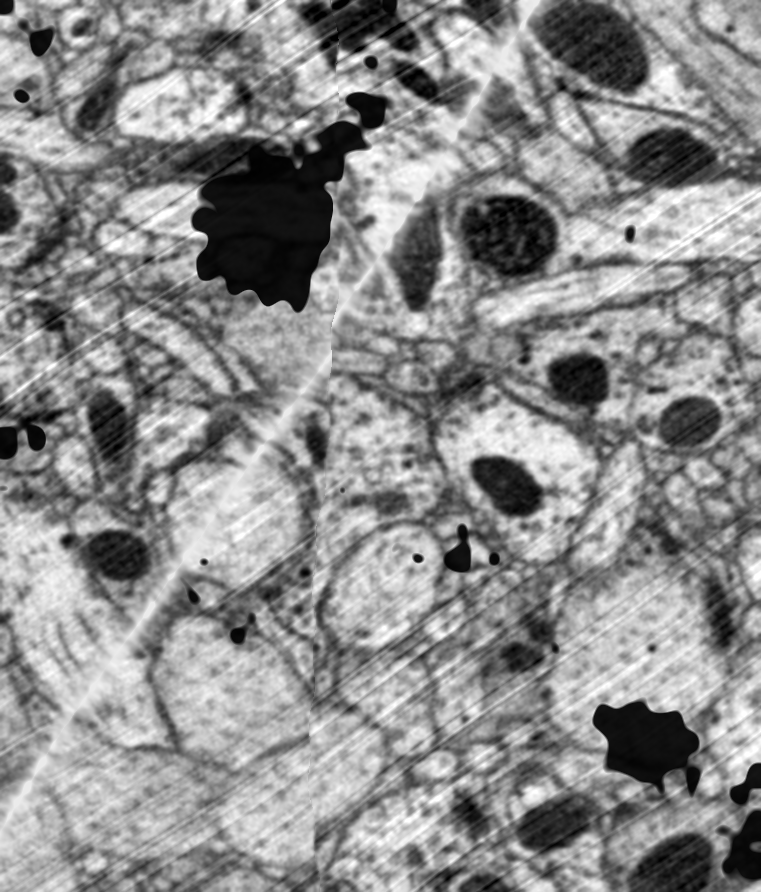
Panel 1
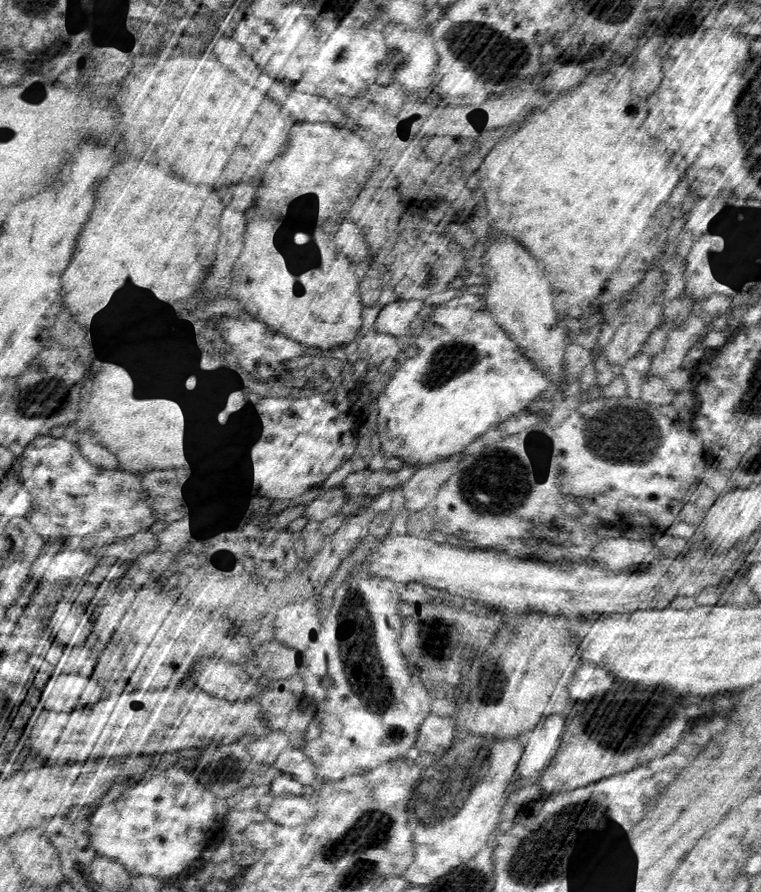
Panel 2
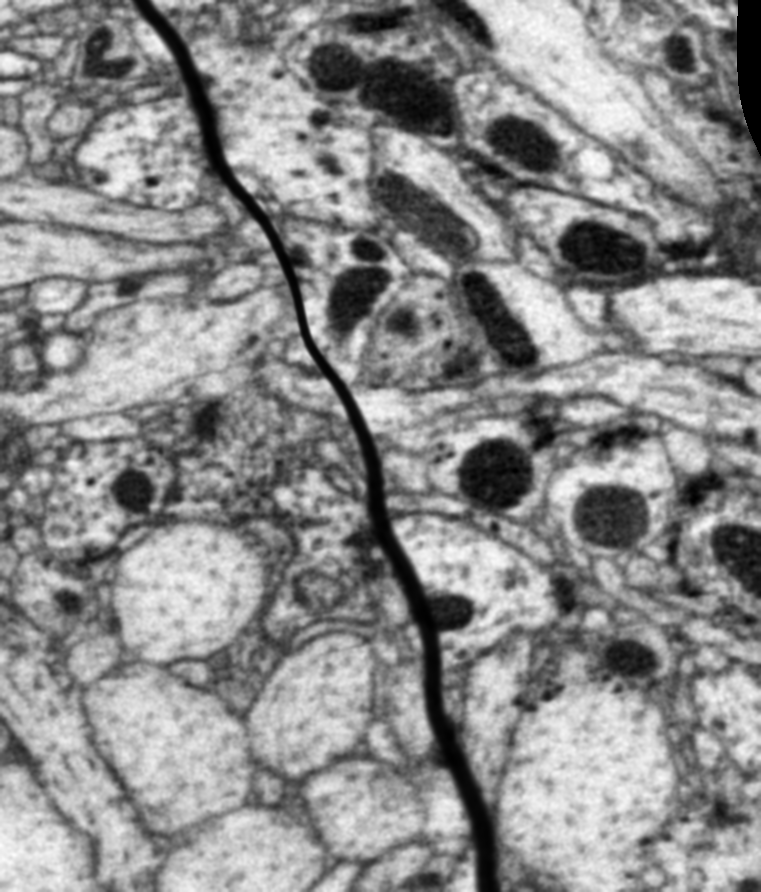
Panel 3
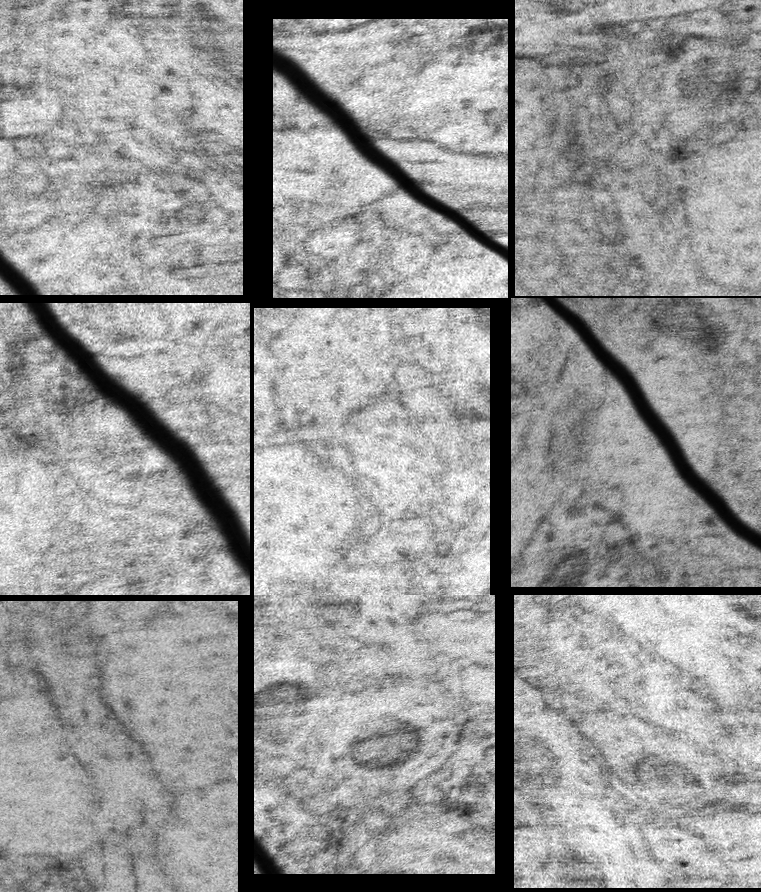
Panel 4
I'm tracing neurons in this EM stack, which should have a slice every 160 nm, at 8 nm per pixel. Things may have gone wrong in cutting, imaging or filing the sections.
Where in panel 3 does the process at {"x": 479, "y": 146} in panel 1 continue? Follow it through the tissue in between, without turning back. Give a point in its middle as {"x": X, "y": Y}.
{"x": 423, "y": 259}

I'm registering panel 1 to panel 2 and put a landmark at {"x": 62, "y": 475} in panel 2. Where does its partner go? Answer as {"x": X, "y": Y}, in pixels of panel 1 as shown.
{"x": 135, "y": 463}

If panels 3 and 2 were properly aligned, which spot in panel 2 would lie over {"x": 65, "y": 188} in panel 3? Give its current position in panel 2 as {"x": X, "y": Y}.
{"x": 89, "y": 803}

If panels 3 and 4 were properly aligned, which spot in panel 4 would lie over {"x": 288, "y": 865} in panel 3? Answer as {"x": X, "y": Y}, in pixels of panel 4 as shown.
{"x": 325, "y": 511}

